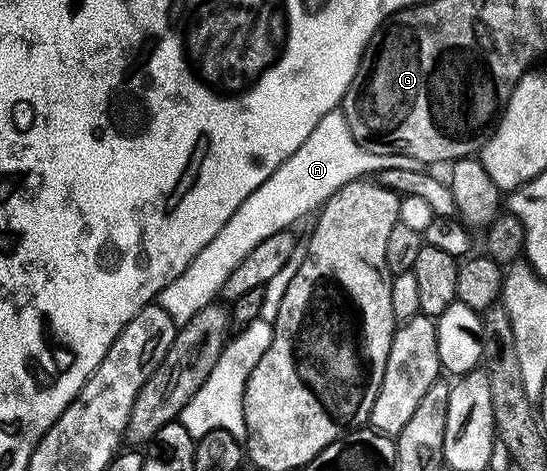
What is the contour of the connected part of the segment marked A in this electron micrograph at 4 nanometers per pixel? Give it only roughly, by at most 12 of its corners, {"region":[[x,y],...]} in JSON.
{"region":[[344,112],[231,214],[161,291],[179,326],[220,297],[271,234],[320,209],[347,182],[410,156],[372,152]]}

